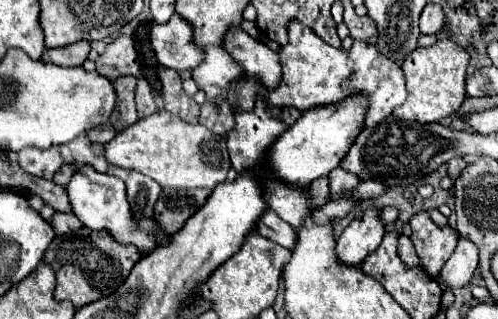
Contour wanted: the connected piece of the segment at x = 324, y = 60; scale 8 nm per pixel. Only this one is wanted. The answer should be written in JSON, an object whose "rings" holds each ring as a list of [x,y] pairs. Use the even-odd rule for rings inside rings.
{"rings":[[[297,20],[289,22],[289,44],[279,52],[283,66],[283,82],[277,90],[269,92],[269,102],[273,106],[285,108],[295,106],[301,112],[313,106],[335,104],[351,94],[365,92],[369,96],[369,112],[365,126],[373,126],[387,118],[395,106],[405,98],[405,76],[397,62],[383,56],[373,44],[355,40],[351,50],[327,46],[315,32]]]}

